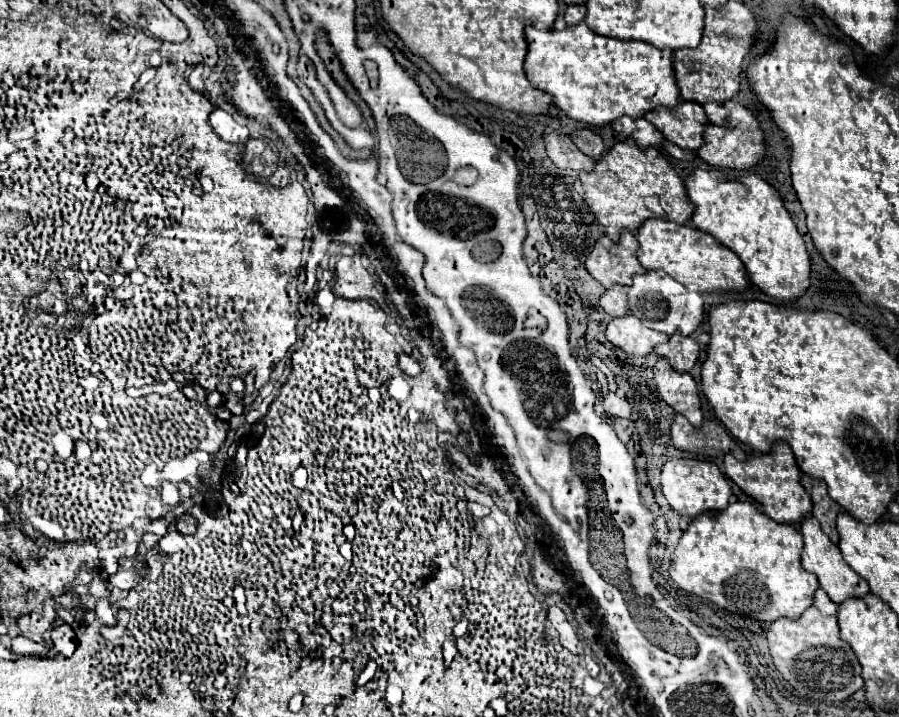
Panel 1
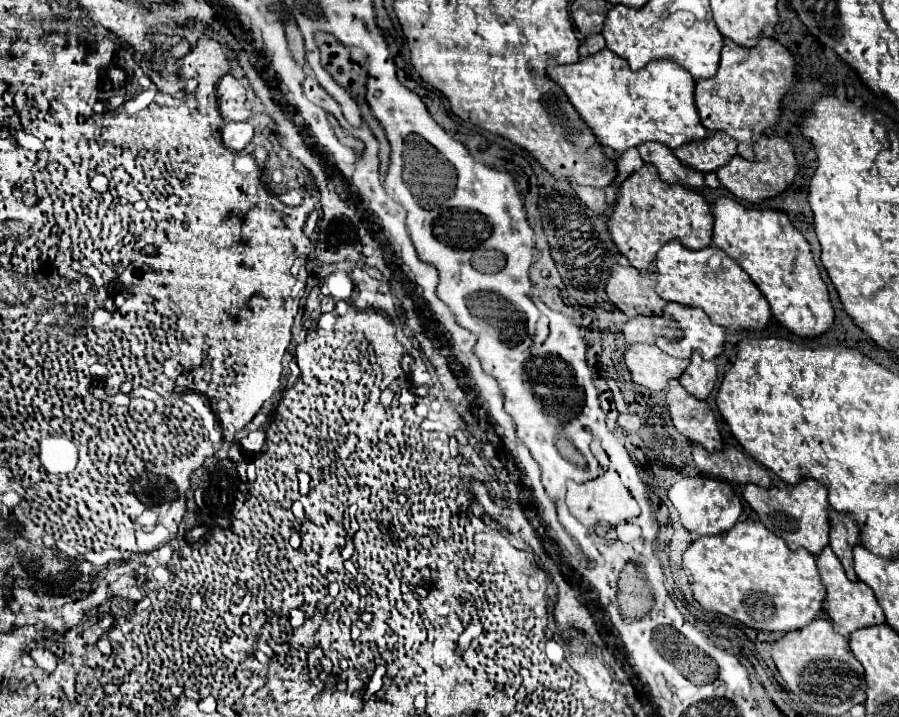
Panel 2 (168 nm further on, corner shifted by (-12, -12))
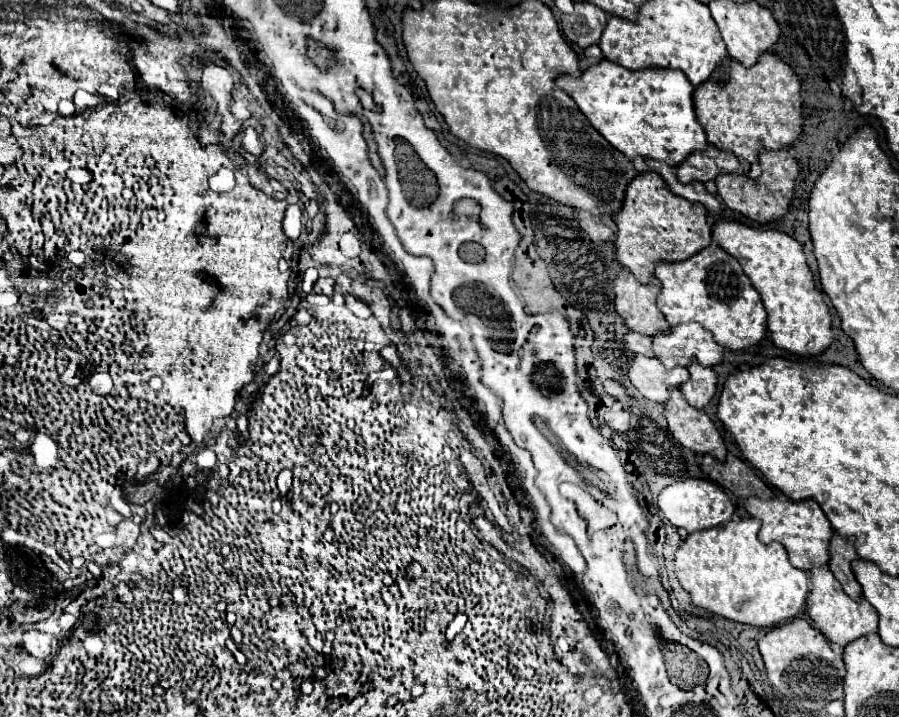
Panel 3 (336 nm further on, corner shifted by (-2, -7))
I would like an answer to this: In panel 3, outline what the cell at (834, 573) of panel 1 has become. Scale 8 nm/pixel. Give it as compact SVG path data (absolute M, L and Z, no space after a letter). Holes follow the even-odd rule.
M828 566L814 568L810 572L810 582L812 582L812 590L810 590L810 598L808 598L808 616L814 624L814 628L820 630L830 642L844 648L848 642L852 642L860 636L878 632L878 614L874 612L874 606L870 602L866 602L864 598L860 602L848 598Z

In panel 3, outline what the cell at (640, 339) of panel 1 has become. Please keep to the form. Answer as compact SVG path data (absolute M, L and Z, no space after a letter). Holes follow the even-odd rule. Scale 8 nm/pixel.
M638 354L630 364L628 378L644 398L664 404L668 400L668 390L680 388L682 382L690 380L690 374L682 366L668 370L660 360Z

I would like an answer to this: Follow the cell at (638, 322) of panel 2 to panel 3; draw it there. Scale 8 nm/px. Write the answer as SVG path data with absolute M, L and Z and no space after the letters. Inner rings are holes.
M628 332L624 336L624 344L634 354L644 354L644 356L650 356L650 358L654 356L652 338L650 336L644 336L644 334L638 334L638 332Z

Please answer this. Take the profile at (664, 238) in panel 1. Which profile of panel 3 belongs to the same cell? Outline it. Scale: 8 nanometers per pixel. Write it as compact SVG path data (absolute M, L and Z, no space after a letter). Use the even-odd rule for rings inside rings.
M710 244L684 262L660 262L656 266L656 278L662 284L656 302L670 326L698 322L714 334L714 340L720 346L734 352L748 350L764 338L766 310L762 306L760 294L754 290L750 278L742 272L738 260L720 246Z

